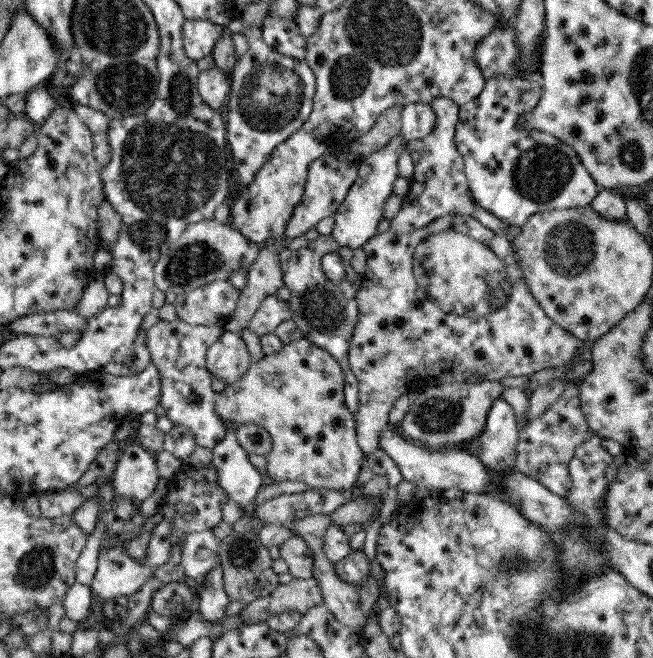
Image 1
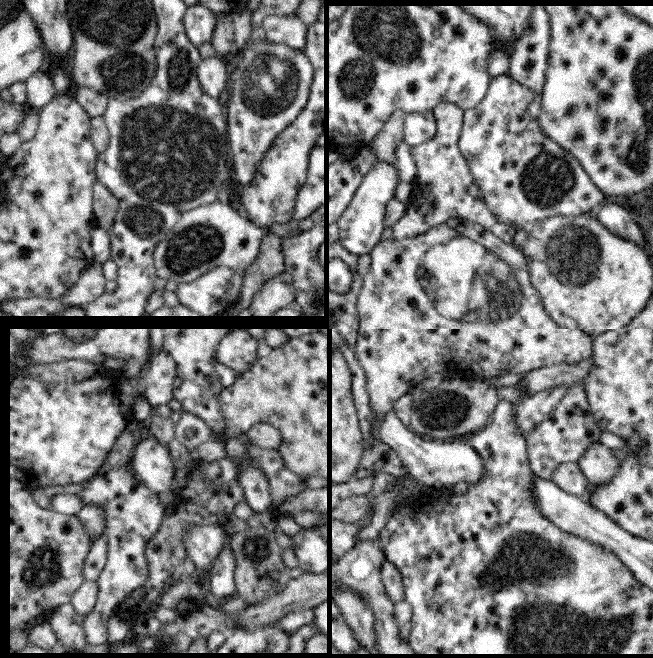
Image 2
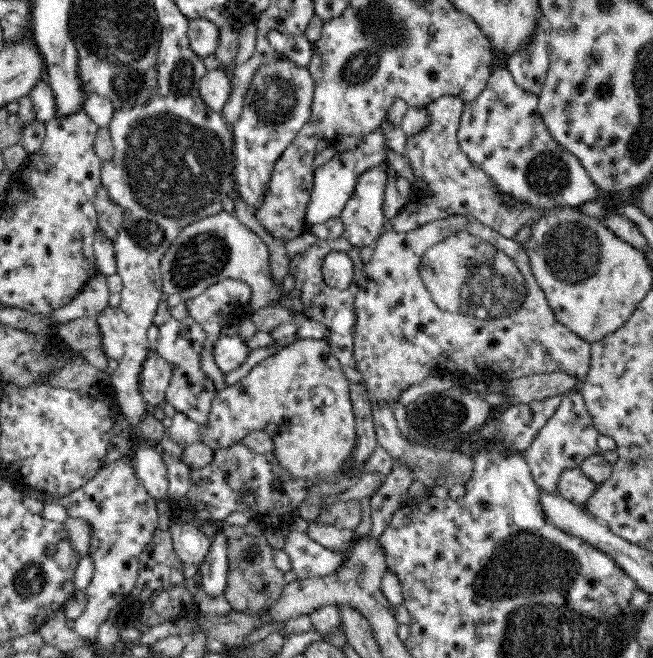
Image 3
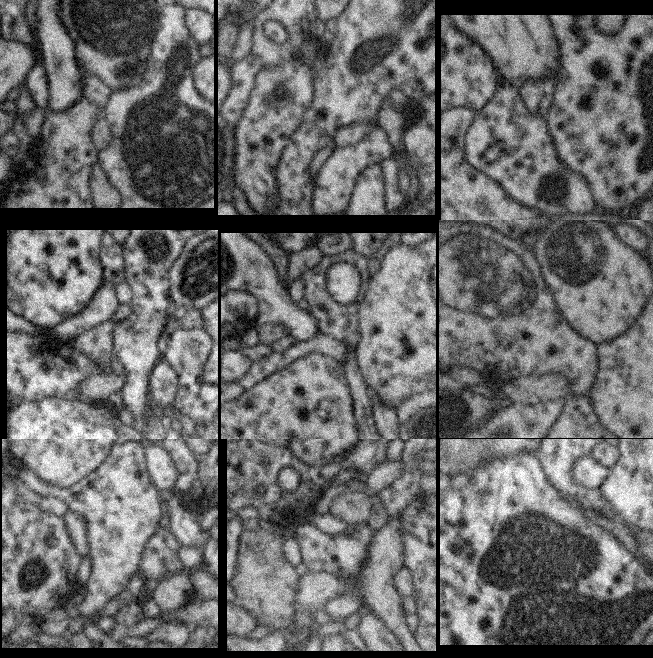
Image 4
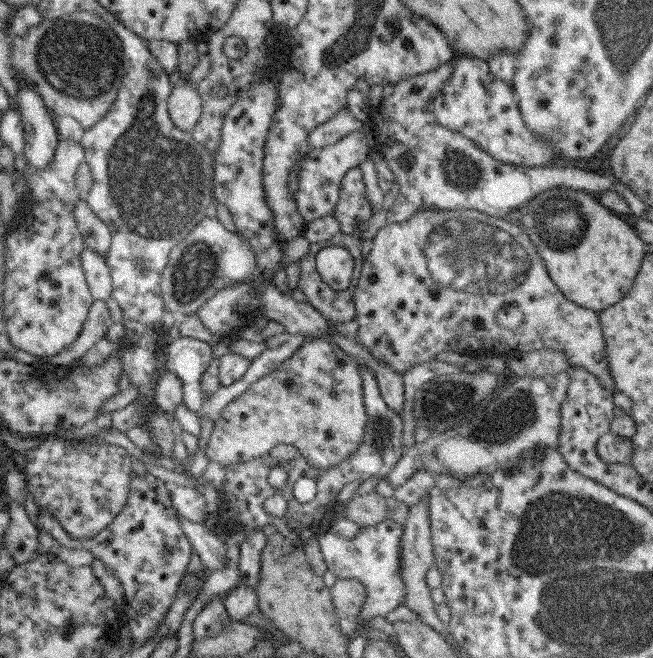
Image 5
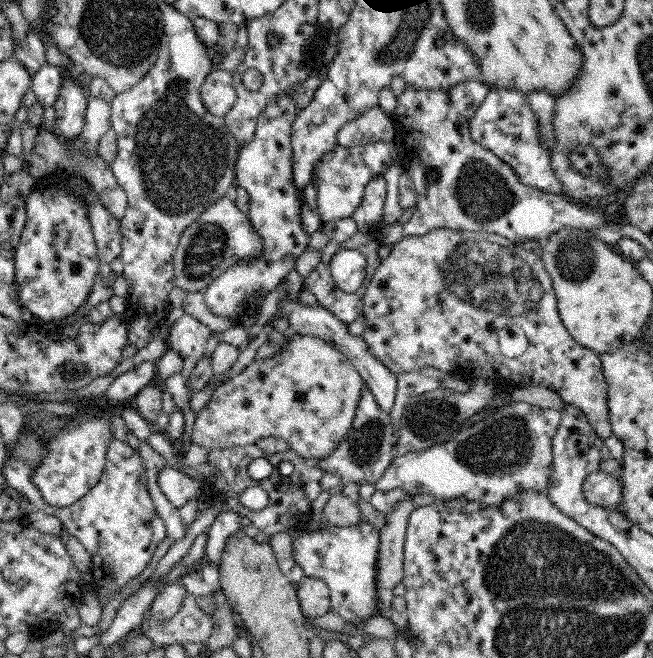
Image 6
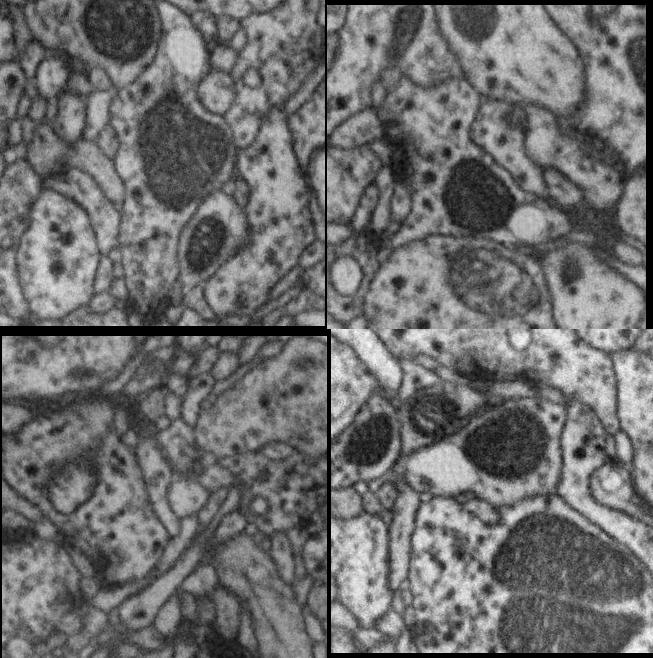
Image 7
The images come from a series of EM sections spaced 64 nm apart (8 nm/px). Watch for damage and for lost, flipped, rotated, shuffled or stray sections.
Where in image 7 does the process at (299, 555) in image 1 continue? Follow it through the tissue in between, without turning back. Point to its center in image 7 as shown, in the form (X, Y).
(355, 551)

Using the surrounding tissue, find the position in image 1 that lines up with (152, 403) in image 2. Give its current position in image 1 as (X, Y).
(143, 408)

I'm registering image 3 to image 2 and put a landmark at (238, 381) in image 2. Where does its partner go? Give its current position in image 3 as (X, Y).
(229, 386)

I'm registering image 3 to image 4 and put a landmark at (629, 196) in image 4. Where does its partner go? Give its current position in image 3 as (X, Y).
(624, 182)

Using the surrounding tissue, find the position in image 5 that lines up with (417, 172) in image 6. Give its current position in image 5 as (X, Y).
(394, 161)

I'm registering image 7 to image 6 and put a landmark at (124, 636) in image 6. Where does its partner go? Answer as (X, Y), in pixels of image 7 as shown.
(126, 642)

